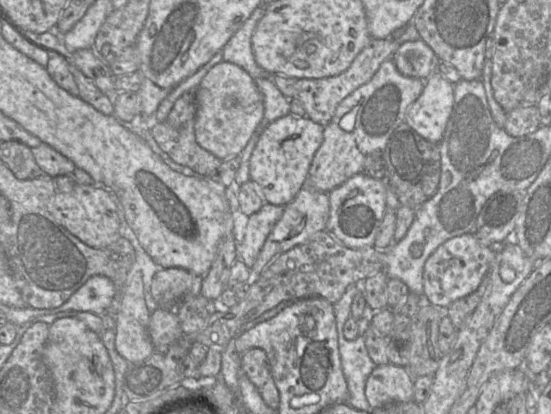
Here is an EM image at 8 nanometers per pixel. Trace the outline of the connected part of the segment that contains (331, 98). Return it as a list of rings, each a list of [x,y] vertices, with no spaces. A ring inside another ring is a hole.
[[[412,23],[398,39],[372,39],[354,58],[350,66],[342,73],[323,78],[301,78],[297,81],[297,97],[305,109],[306,117],[323,126],[332,119],[339,103],[361,85],[367,83],[376,73],[382,62],[391,59],[393,53],[406,41],[421,39]]]

